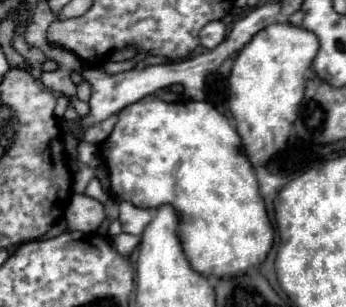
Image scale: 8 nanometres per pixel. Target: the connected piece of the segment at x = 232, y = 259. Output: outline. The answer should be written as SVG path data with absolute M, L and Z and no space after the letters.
M147 96L119 112L119 122L103 142L101 152L109 166L111 190L117 200L127 200L141 208L157 208L161 204L175 206L181 218L181 242L193 270L207 278L221 280L247 274L251 268L259 268L265 262L273 248L275 230L259 194L255 168L241 148L237 130L209 102L167 104L157 96Z

